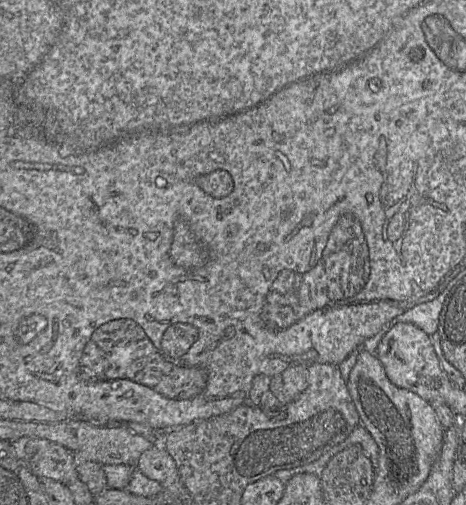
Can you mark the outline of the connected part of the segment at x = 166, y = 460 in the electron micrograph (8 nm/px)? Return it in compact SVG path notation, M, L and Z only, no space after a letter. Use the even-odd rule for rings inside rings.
M154 445L144 451L136 467L148 478L159 482L163 488L180 481L174 459L161 445Z

